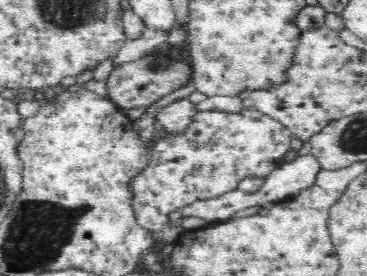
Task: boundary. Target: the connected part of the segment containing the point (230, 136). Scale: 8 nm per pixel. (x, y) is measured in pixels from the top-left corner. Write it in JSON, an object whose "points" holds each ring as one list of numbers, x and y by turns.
{"points":[[242,108,239,113,220,111,199,112,186,133,158,140,148,150,149,164,140,178,133,183,136,193,134,208,138,222,167,244,174,243,184,232,180,224,171,224,168,214,179,208,193,205,196,201,222,195,238,188,238,181,244,177,266,177,280,165,283,155,290,150,292,132,280,121,258,110]]}

